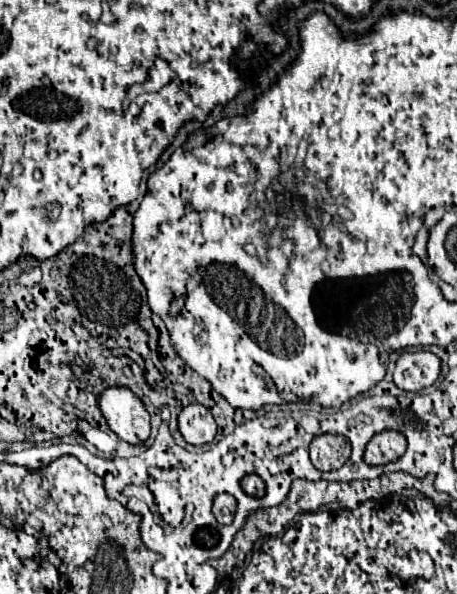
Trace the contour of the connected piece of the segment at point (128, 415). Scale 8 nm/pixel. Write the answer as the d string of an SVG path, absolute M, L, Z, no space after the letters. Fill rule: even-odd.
M121 385L107 387L97 395L97 403L109 429L119 439L131 445L145 443L151 431L151 415L145 409L143 401L131 389Z

